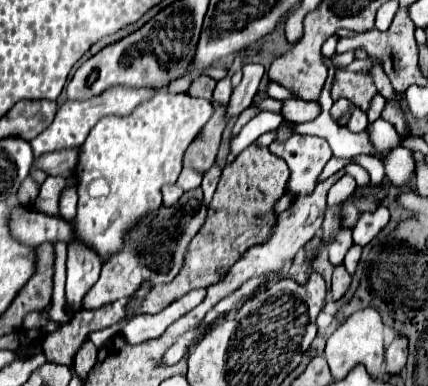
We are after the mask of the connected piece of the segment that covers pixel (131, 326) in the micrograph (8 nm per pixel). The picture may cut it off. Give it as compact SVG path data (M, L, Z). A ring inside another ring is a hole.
M206 289L200 291L192 291L188 295L184 295L180 301L174 301L172 305L168 305L166 309L162 309L156 315L144 315L144 317L134 317L130 319L118 333L124 337L126 343L130 345L138 345L150 339L158 339L164 335L164 331L182 315L186 315L188 311L192 311L194 307L198 307L206 297Z

